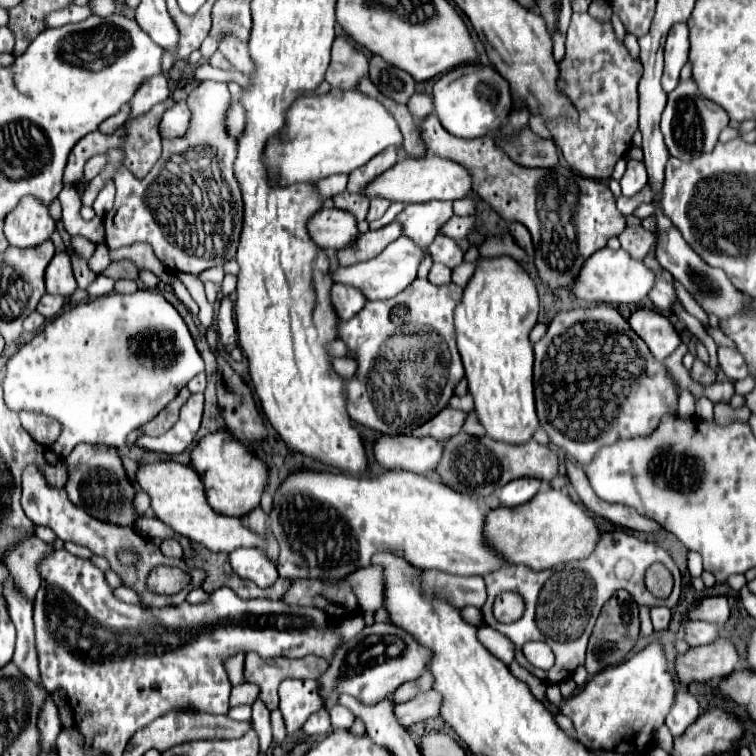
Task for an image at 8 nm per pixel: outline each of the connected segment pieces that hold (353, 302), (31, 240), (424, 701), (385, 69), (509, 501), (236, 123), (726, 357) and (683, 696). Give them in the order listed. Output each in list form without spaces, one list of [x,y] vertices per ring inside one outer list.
[[[335,284],[331,288],[331,300],[335,302],[335,310],[339,310],[341,320],[349,320],[355,316],[367,302],[361,290],[355,290],[355,286],[349,284]]]
[[[23,198],[19,206],[5,218],[5,236],[11,246],[31,248],[49,240],[55,222],[47,206],[39,206],[35,198]]]
[[[435,690],[417,694],[409,702],[395,704],[393,714],[403,728],[409,728],[411,724],[423,722],[427,718],[437,718],[439,716],[439,694],[435,694]]]
[[[373,56],[369,62],[369,76],[371,82],[383,92],[387,98],[393,98],[399,104],[407,104],[409,98],[415,94],[415,80],[411,74],[403,72],[397,66],[391,66],[381,56]]]
[[[519,478],[499,490],[499,502],[501,506],[525,504],[539,492],[539,488],[541,488],[541,482],[535,482],[535,478]]]
[[[233,102],[231,114],[229,114],[229,130],[235,138],[239,138],[239,130],[243,130],[243,108],[239,102]]]
[[[719,348],[719,366],[723,374],[731,380],[743,380],[747,376],[747,364],[745,358],[737,354],[737,350],[731,348]]]
[[[681,688],[675,694],[675,702],[671,706],[671,712],[665,718],[665,724],[671,730],[671,734],[677,738],[677,736],[681,736],[687,730],[687,726],[691,722],[695,722],[697,716],[699,716],[699,702],[697,702],[697,698]]]

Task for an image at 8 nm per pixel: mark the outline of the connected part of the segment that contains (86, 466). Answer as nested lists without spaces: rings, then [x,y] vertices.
[[[79,444],[73,448],[73,452],[67,456],[69,466],[69,480],[65,484],[65,490],[69,494],[69,500],[83,508],[93,518],[99,518],[101,522],[117,524],[117,526],[133,526],[139,514],[133,508],[135,500],[135,488],[129,480],[121,456],[115,448],[109,446],[91,446],[91,444]]]

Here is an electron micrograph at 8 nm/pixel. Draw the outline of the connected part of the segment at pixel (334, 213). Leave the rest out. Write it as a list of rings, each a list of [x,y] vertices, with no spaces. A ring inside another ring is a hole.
[[[339,208],[319,210],[307,228],[311,230],[311,238],[315,238],[315,244],[323,246],[325,250],[341,250],[353,246],[359,238],[357,220],[351,216],[351,212]]]

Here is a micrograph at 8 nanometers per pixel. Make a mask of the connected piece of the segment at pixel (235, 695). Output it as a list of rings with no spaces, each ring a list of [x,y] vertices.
[[[245,682],[243,686],[233,686],[231,690],[231,708],[239,706],[239,704],[253,704],[259,696],[259,688],[251,686],[249,682]]]

